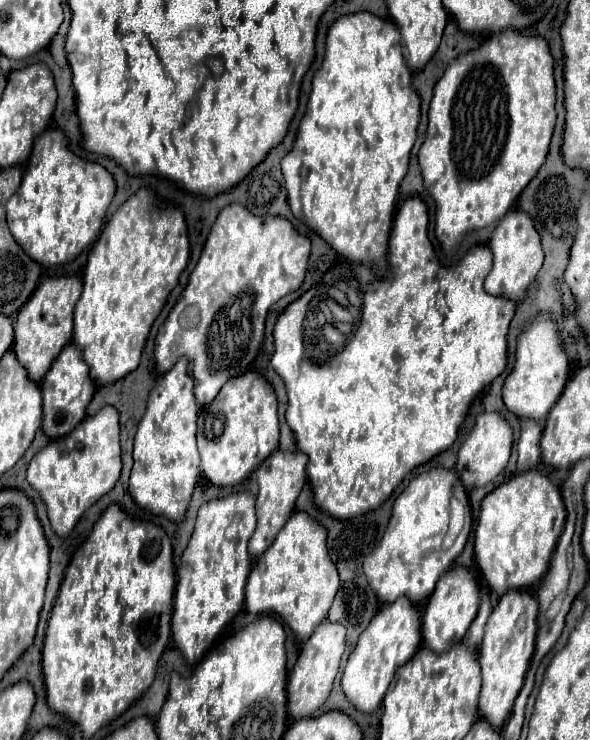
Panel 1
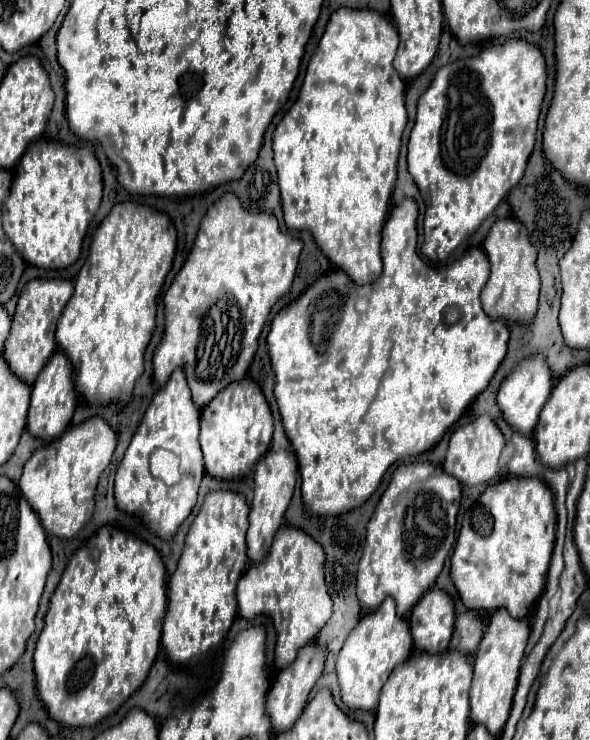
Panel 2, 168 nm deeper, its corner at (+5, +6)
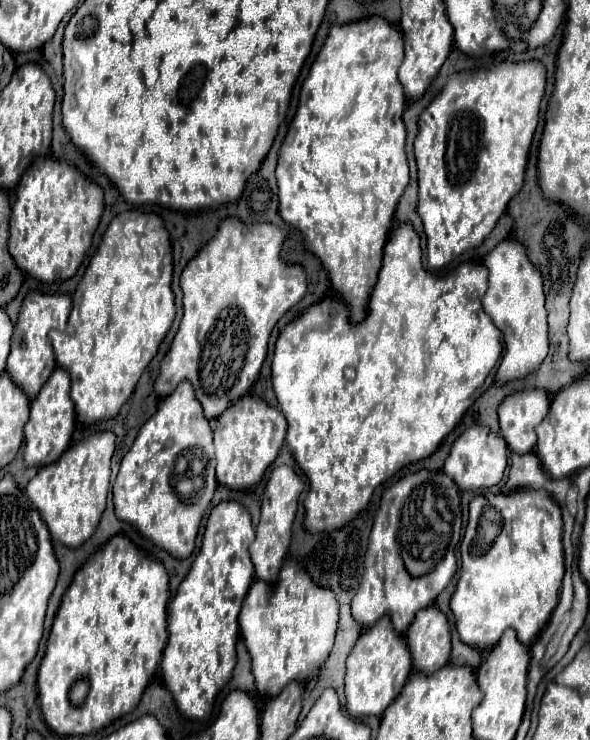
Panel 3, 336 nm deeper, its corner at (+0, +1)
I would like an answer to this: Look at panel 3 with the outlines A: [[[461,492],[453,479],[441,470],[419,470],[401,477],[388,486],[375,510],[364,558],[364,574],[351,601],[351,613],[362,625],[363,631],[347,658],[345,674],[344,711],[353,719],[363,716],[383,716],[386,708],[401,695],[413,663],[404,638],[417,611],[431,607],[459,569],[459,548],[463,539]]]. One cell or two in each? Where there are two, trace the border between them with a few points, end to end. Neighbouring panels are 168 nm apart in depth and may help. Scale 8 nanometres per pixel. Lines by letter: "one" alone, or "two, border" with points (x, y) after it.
A: two, border (364, 629), (371, 626), (382, 616), (387, 615), (393, 628), (403, 635)

